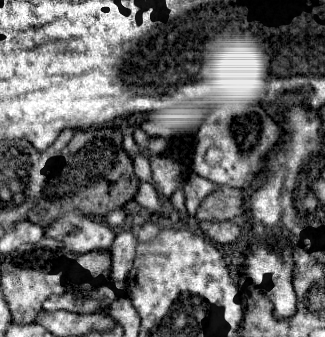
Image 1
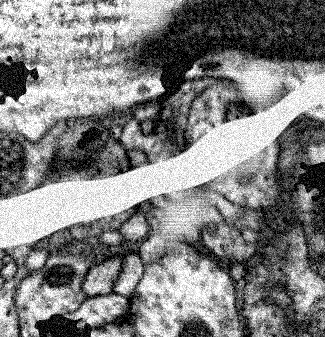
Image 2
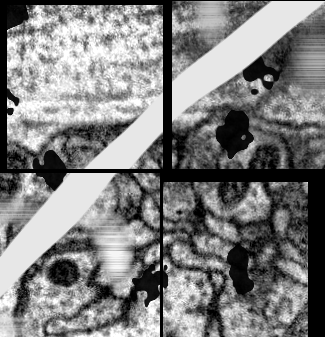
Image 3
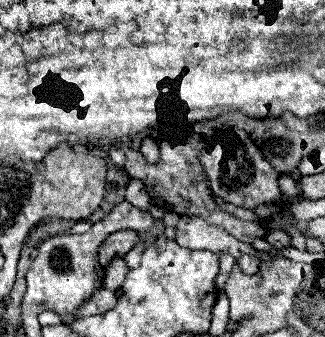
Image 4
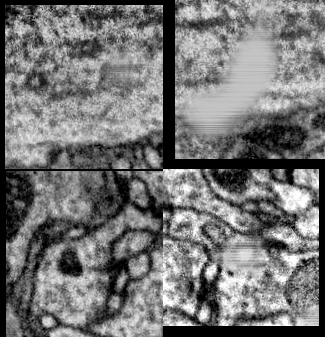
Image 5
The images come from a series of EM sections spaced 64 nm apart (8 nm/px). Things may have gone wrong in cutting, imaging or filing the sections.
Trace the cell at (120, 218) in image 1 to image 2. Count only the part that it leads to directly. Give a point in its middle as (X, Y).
(109, 238)

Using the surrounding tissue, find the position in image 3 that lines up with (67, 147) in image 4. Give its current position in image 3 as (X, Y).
(63, 141)

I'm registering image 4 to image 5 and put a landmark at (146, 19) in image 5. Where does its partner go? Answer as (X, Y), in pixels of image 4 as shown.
(142, 15)

